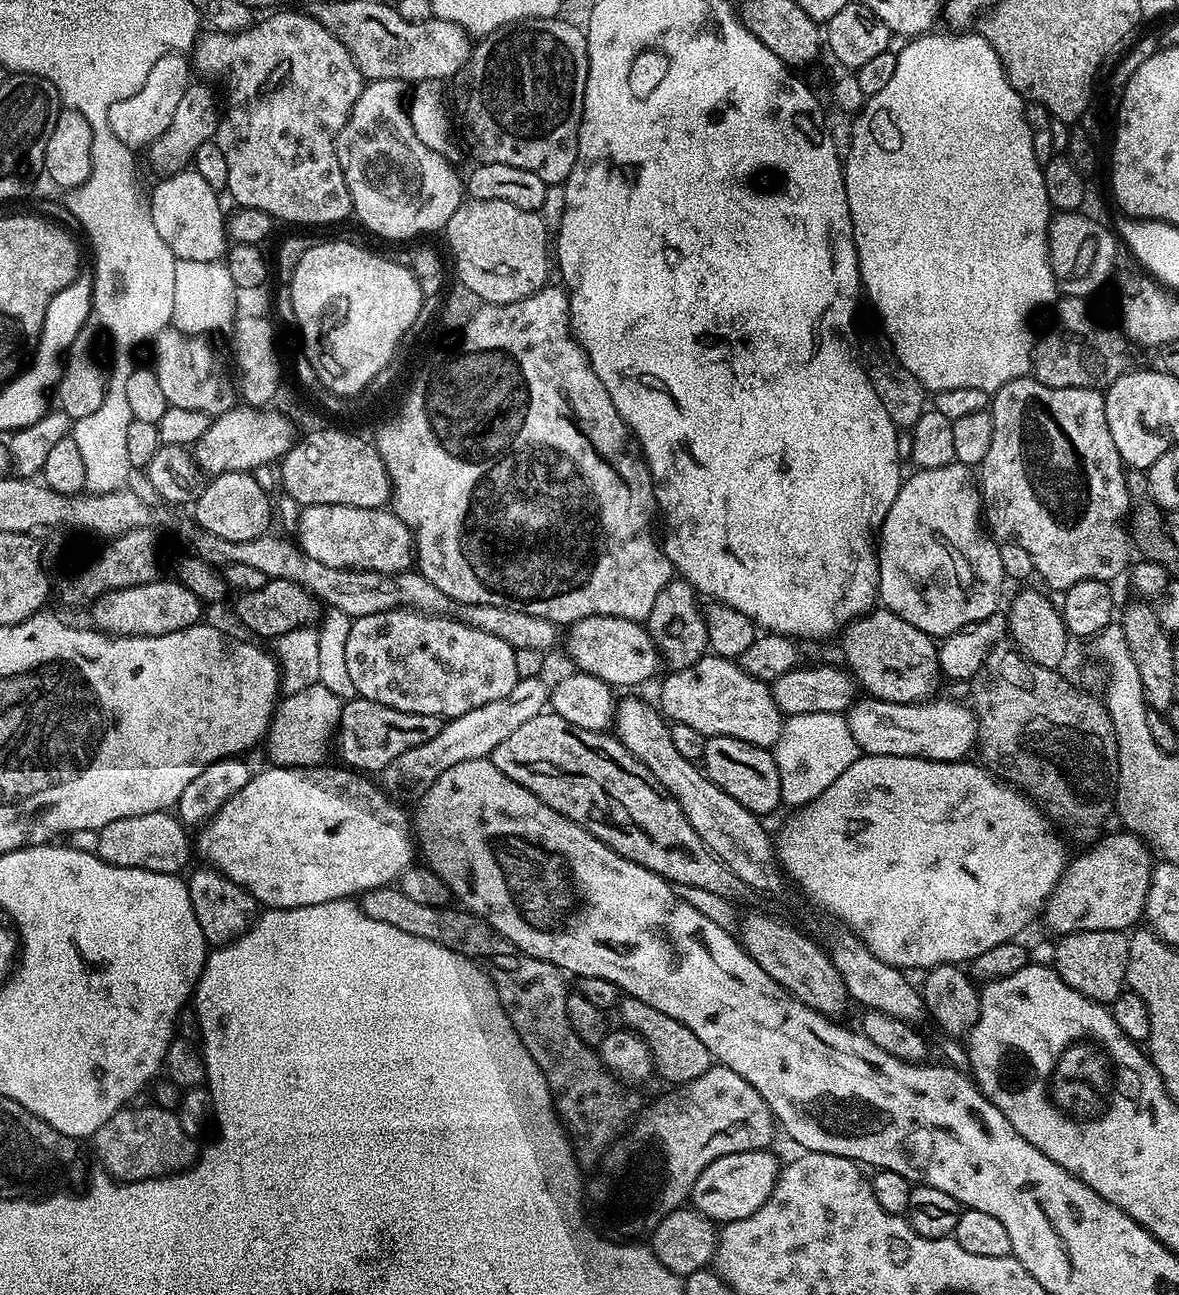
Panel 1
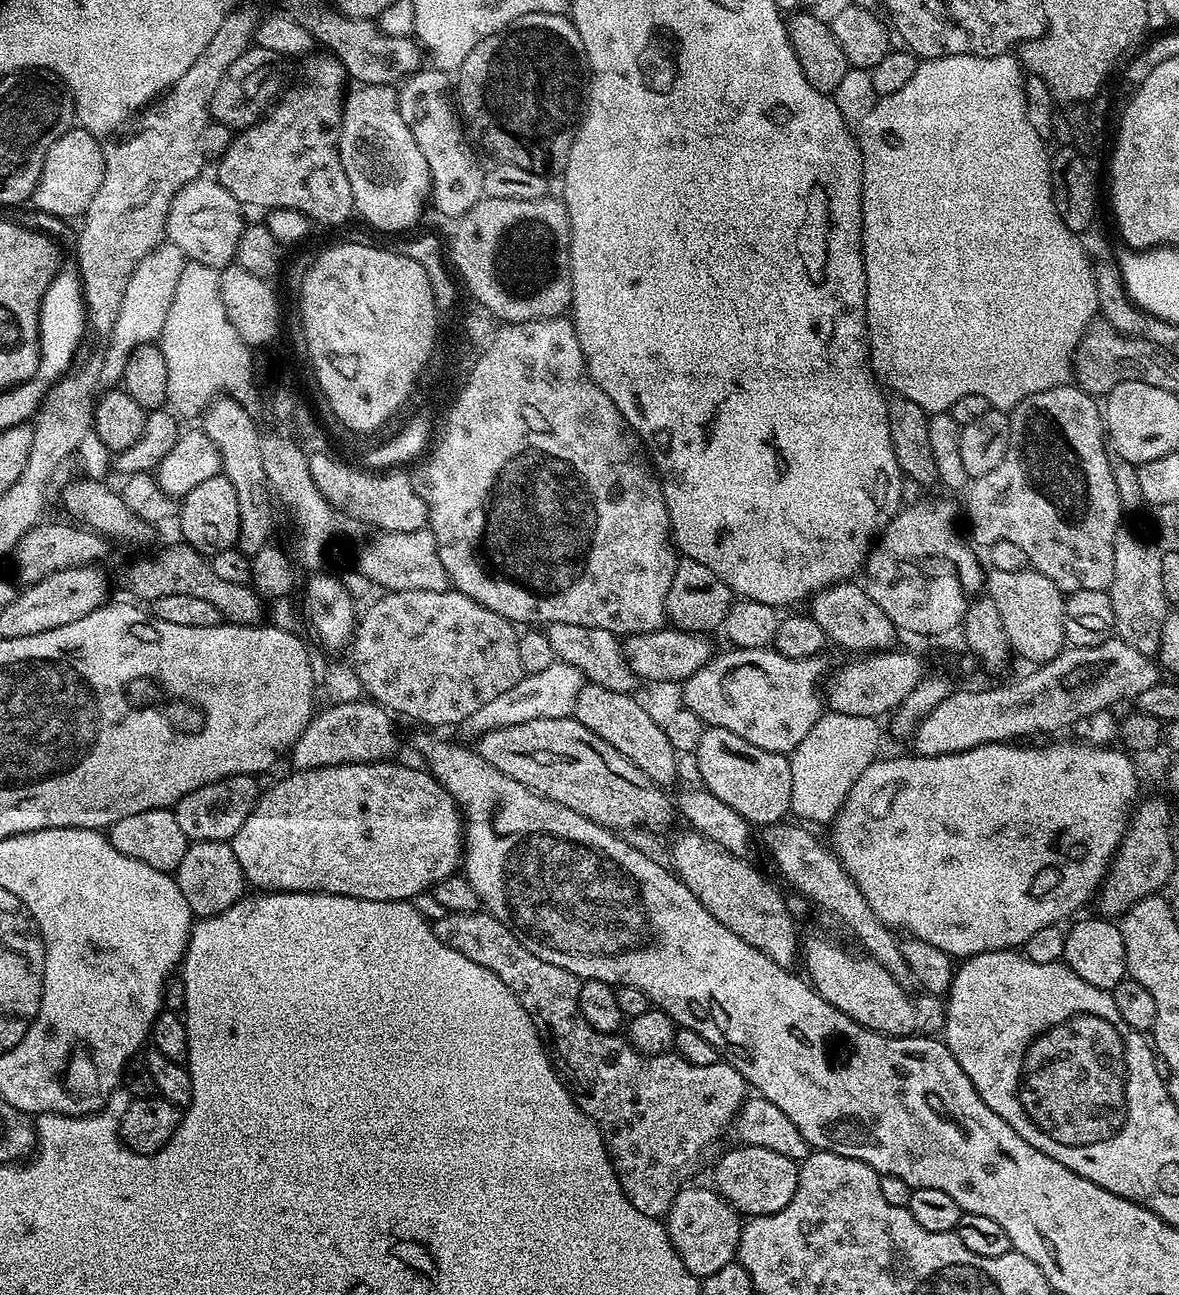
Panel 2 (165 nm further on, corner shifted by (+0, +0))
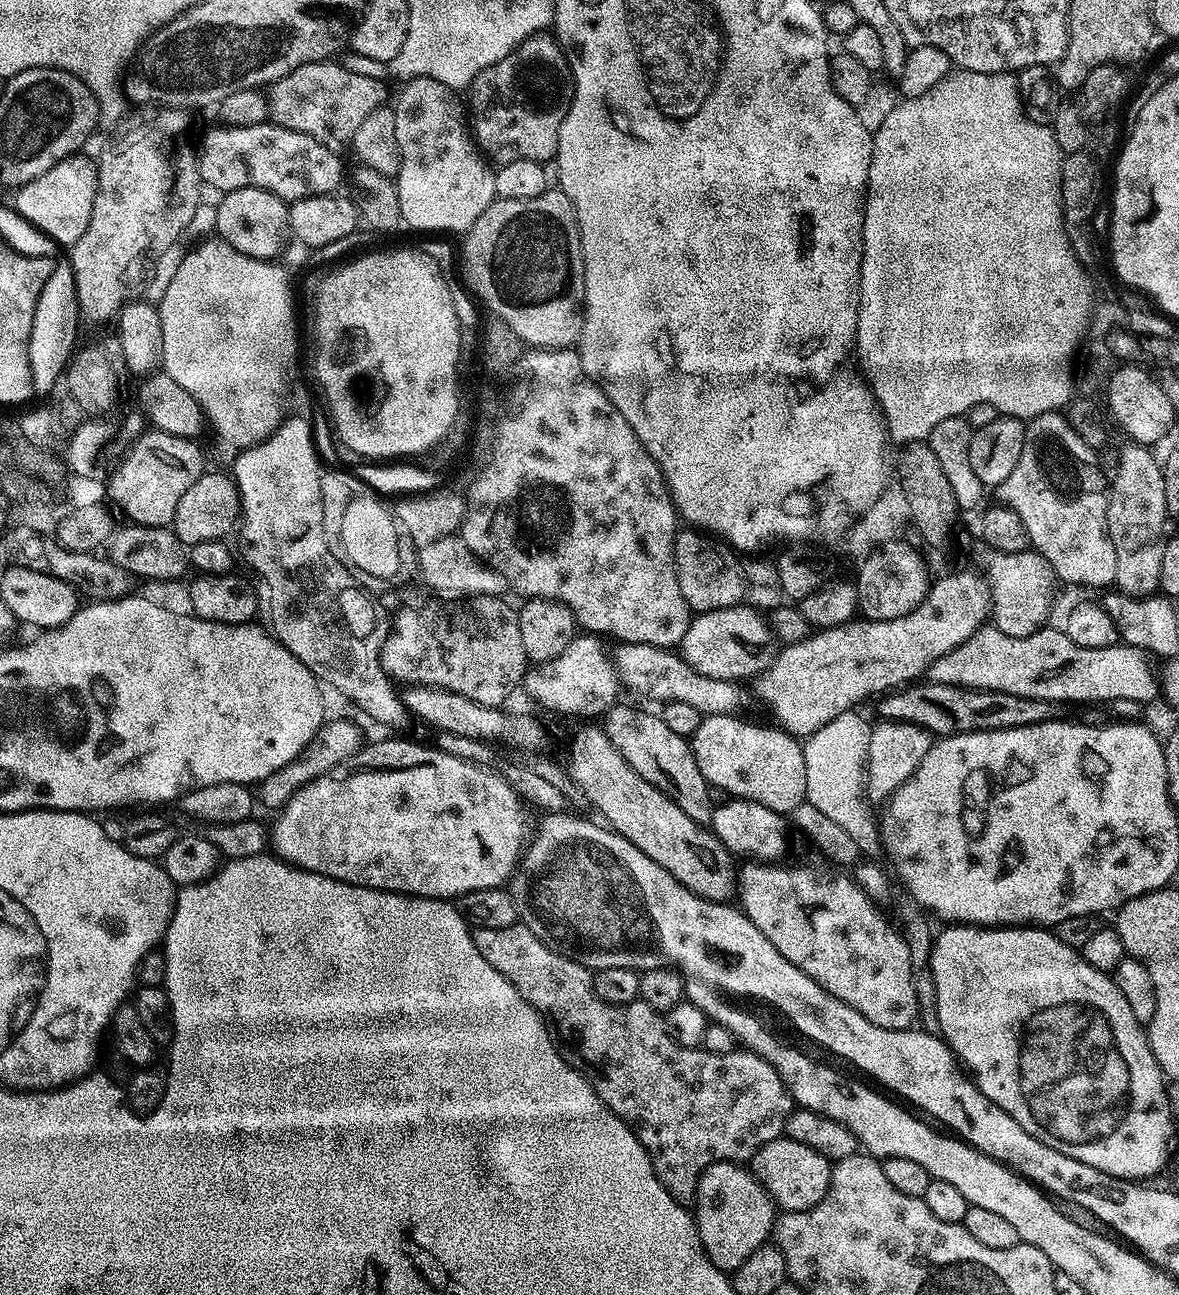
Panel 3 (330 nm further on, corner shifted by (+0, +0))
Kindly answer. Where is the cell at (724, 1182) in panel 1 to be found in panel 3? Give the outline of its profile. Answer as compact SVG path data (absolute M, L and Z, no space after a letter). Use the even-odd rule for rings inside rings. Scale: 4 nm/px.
M781 1138L762 1146L753 1154L750 1171L781 1213L805 1212L822 1202L830 1186L832 1164L822 1154L818 1154L818 1150Z

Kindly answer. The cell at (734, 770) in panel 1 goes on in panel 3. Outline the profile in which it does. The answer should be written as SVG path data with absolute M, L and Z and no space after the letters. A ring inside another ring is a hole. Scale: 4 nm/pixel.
M736 714L704 717L690 738L698 770L702 770L709 786L729 792L729 797L761 803L770 810L791 814L808 798L803 743L779 726L763 728L738 717Z

